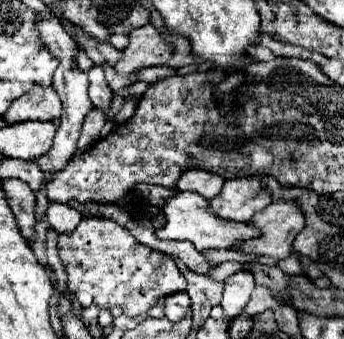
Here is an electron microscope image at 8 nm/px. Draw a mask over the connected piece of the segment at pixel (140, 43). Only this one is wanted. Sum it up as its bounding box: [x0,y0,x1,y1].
[114,24,172,76]

